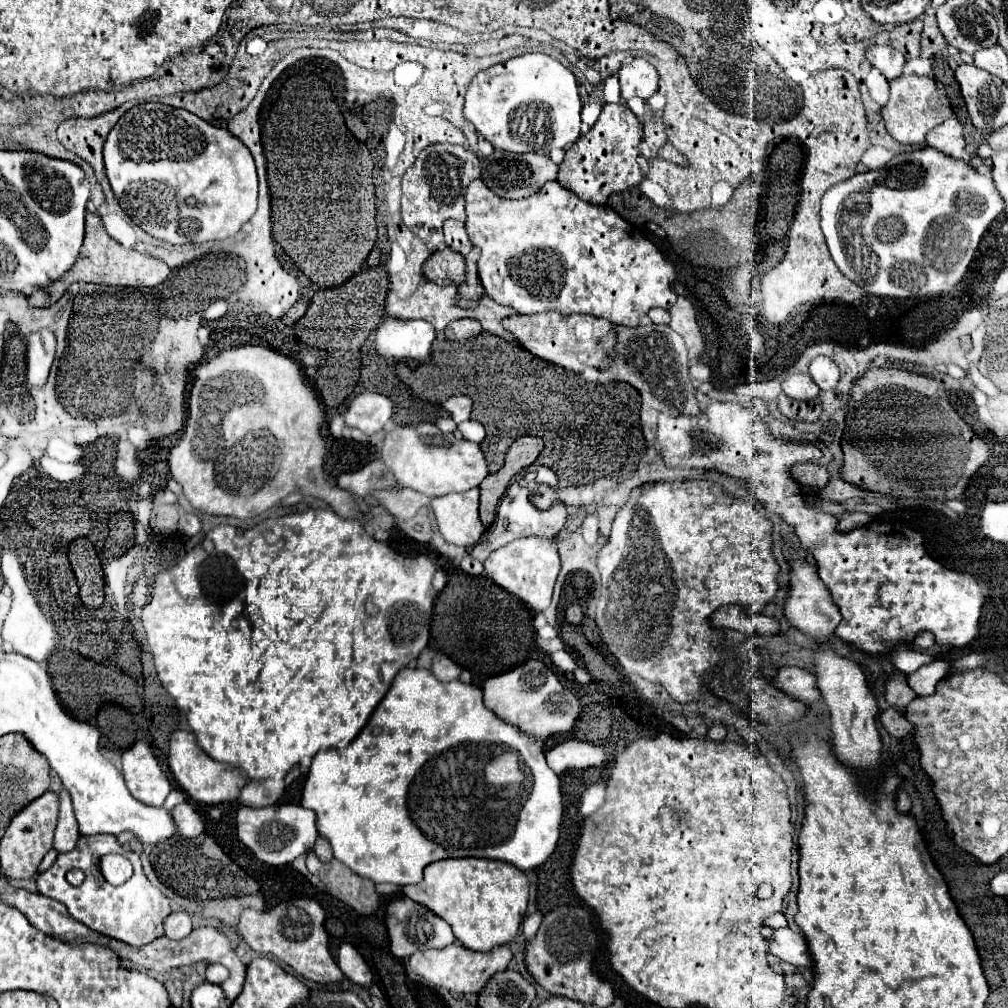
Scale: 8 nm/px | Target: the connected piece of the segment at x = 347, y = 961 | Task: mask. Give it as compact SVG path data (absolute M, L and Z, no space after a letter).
M345 942L339 947L337 965L343 971L343 975L357 985L369 985L373 982L374 974L365 963L365 959L359 955L354 943Z

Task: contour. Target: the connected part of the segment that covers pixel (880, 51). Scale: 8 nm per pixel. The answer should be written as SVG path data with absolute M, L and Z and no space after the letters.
M873 45L867 51L867 59L871 61L873 67L877 67L889 81L897 79L903 73L903 65L905 65L905 57L903 53L899 53L893 47L885 47L885 45Z

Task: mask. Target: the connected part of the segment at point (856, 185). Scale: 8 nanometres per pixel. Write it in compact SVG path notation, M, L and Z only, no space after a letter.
M923 147L911 153L901 153L895 159L891 159L885 167L873 169L873 171L865 171L865 173L857 173L837 185L833 185L831 189L825 191L823 199L821 199L821 229L829 247L829 253L835 261L835 265L839 267L839 271L849 277L851 281L859 283L867 293L877 295L877 297L897 297L897 299L909 299L909 297L933 297L933 295L947 295L951 293L963 279L965 273L969 269L969 263L973 261L973 255L979 247L979 241L983 237L983 233L987 231L987 227L991 225L991 221L1005 211L1003 199L999 195L999 191L995 191L993 179L989 175L981 175L977 173L969 163L965 163L963 159L955 159L949 157L933 147Z

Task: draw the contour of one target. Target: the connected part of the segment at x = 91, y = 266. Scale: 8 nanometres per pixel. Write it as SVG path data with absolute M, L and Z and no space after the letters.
M87 213L85 217L85 241L79 253L77 263L73 265L73 269L59 279L53 287L49 287L49 293L53 291L65 291L65 287L69 283L75 281L85 281L85 283L99 283L99 285L123 285L123 283L163 283L169 277L171 269L167 267L167 263L153 259L153 257L145 257L137 251L129 251L123 245L119 245L115 239L111 239L105 231L105 225L101 221L99 215L95 213Z

